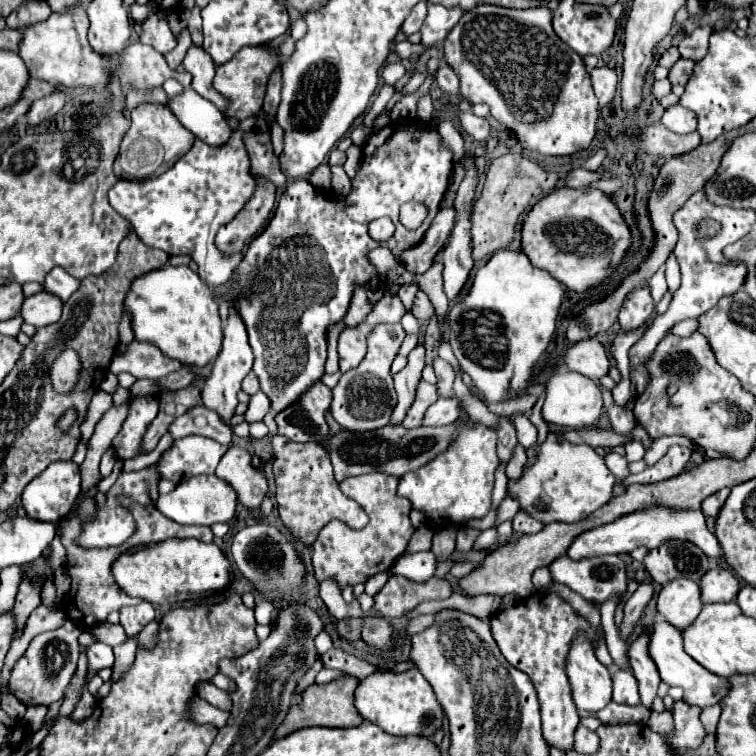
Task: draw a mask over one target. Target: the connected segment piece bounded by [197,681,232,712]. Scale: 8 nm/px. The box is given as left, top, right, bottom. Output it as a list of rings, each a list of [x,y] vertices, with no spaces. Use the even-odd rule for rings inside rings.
[[[210,681],[200,683],[197,691],[198,695],[211,705],[226,712],[231,711],[232,700],[230,695],[227,692],[217,688]]]

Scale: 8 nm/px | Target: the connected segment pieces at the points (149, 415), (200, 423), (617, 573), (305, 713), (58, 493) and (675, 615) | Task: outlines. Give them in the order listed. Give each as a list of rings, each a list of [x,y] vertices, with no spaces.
[[[156,395],[136,397],[132,401],[130,413],[128,413],[120,433],[112,441],[112,447],[120,459],[132,459],[140,453],[144,453],[144,449],[140,447],[142,437],[156,415],[158,415],[158,397]]]
[[[196,407],[188,411],[180,419],[176,419],[168,431],[174,439],[182,439],[186,435],[204,435],[216,439],[222,445],[230,445],[234,439],[232,425],[222,421],[216,411],[206,407]]]
[[[562,555],[560,559],[556,559],[552,565],[548,565],[552,581],[570,587],[574,593],[582,595],[584,599],[590,599],[594,603],[604,603],[608,597],[612,597],[614,593],[624,593],[626,591],[626,565],[618,555],[596,555],[592,559],[568,559],[568,555]]]
[[[344,673],[340,679],[334,679],[328,685],[310,685],[304,691],[304,701],[302,705],[292,705],[290,713],[286,715],[286,719],[282,721],[282,725],[276,731],[276,739],[302,729],[302,727],[312,727],[312,725],[324,725],[324,727],[356,727],[360,725],[364,719],[358,713],[358,709],[354,707],[354,691],[358,687],[360,679],[354,675]]]
[[[74,461],[52,463],[22,493],[22,505],[32,519],[60,521],[80,493],[80,471]]]
[[[674,579],[658,595],[658,613],[678,629],[694,623],[702,611],[700,585],[690,579]]]

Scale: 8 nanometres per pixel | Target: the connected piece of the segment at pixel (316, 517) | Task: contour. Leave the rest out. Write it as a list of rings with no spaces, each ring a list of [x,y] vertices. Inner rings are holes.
[[[282,435],[272,437],[272,451],[274,451],[274,483],[276,483],[276,501],[278,513],[290,535],[306,545],[314,543],[320,529],[332,521],[344,521],[352,529],[362,529],[368,523],[368,515],[360,509],[360,505],[348,499],[340,489],[338,481],[334,479],[332,463],[328,451],[318,443],[296,443],[284,439]]]

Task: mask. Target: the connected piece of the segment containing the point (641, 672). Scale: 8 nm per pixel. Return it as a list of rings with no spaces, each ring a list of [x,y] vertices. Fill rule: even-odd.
[[[652,625],[642,627],[640,635],[630,645],[630,651],[628,651],[634,677],[638,679],[638,685],[640,685],[640,697],[642,697],[642,705],[644,707],[650,707],[650,703],[656,697],[658,683],[660,683],[660,675],[656,671],[656,663],[652,663],[652,659],[648,659],[648,639],[646,637],[650,633],[652,633]]]

